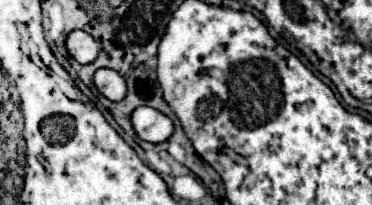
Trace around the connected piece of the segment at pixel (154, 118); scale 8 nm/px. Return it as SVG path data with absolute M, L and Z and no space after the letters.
M139 106L139 110L131 116L133 128L137 136L145 142L165 142L173 134L173 122L159 110L151 110L149 106Z

